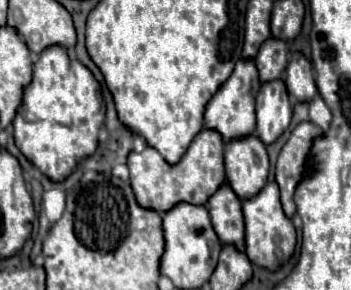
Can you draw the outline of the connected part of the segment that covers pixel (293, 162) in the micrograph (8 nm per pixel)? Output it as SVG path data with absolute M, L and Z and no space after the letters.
M301 122L289 136L287 144L281 148L277 158L277 184L281 188L281 204L285 214L291 218L295 214L293 192L303 178L305 172L305 158L309 156L311 142L321 136L323 130L313 122Z

